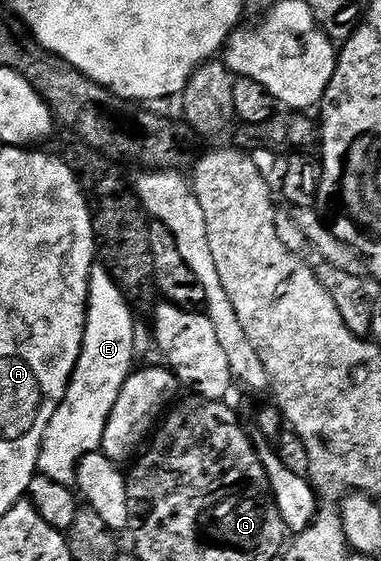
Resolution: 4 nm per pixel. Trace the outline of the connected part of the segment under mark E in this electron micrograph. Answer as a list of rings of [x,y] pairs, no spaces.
[[[101,264],[94,265],[90,273],[90,302],[86,306],[82,355],[72,372],[68,392],[44,432],[40,448],[40,473],[60,484],[73,487],[80,459],[102,449],[104,430],[112,416],[112,408],[116,408],[116,396],[120,396],[120,388],[124,388],[136,366],[133,346],[136,318],[133,312],[131,303],[114,283],[109,270]]]

